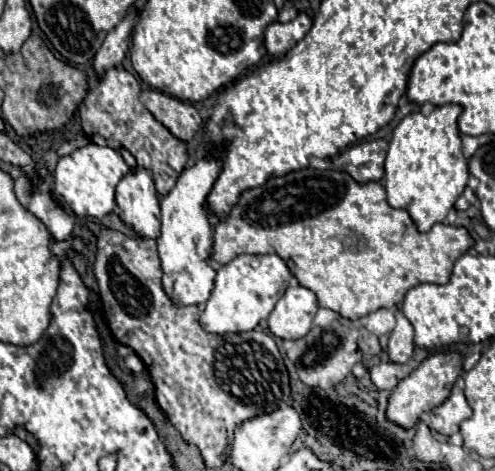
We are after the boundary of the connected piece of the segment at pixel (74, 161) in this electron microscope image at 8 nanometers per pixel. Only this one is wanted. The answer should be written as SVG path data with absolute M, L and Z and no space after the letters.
M89 142L83 148L73 150L71 154L59 158L55 174L53 174L53 192L61 196L61 200L79 216L79 218L97 218L111 214L115 208L115 186L117 182L129 172L129 166L125 164L123 156L109 148L109 146L97 146Z

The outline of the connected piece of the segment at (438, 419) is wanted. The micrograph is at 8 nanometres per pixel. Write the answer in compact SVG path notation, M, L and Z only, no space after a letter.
M453 386L451 396L441 406L433 408L429 416L431 416L433 430L437 430L439 434L451 436L459 432L459 424L471 416L471 408L465 400L463 390L459 386Z

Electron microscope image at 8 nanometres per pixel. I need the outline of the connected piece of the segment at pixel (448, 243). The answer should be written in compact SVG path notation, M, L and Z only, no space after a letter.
M305 168L305 170L297 170L297 172L291 172L287 176L281 176L281 178L271 178L269 182L265 182L263 186L259 188L253 188L253 190L247 190L241 194L237 206L231 210L231 214L227 218L223 218L217 228L215 228L215 244L213 244L213 260L219 262L219 264L227 264L229 260L233 260L235 256L239 254L279 254L283 260L287 260L289 264L289 270L295 274L295 278L299 280L301 286L309 288L315 292L317 296L317 302L321 308L329 308L329 310L335 310L337 314L341 314L343 318L349 318L349 320L355 320L355 318L361 318L361 316L367 316L379 308L391 308L391 306L397 306L403 302L403 296L417 284L447 284L449 282L449 276L451 276L451 270L453 270L453 264L455 260L465 254L473 244L475 240L471 238L471 234L467 232L467 228L463 226L451 226L451 224L435 224L429 232L421 234L411 216L403 210L395 210L387 204L387 194L385 194L385 188L381 182L367 182L367 184L359 184L355 180L351 180L351 176L347 176L347 172L339 172L339 170L315 170L315 168Z

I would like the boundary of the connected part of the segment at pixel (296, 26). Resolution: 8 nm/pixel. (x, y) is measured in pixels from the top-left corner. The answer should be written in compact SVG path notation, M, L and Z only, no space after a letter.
M301 12L295 20L291 22L273 22L267 30L265 30L265 48L269 54L273 56L283 56L285 52L289 52L311 28L311 18Z

